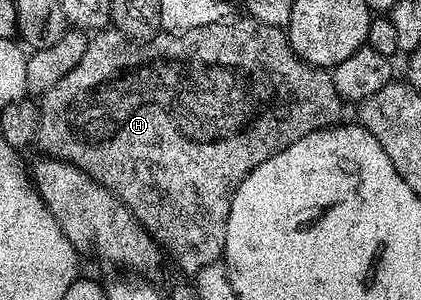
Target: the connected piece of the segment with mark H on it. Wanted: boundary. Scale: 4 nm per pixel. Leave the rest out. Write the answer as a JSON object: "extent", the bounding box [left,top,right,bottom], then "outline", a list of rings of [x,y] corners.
{"extent":[37,17,344,277],"outline":[[[231,17],[220,23],[204,25],[200,29],[159,33],[154,39],[146,42],[133,42],[118,30],[103,29],[87,42],[84,57],[80,57],[73,69],[61,81],[56,81],[56,85],[52,85],[52,89],[48,89],[40,99],[42,116],[37,146],[42,146],[46,150],[43,152],[49,158],[63,159],[65,163],[76,165],[84,173],[91,175],[97,183],[103,183],[114,192],[161,244],[165,254],[174,258],[175,265],[186,277],[198,276],[208,265],[223,258],[232,197],[244,177],[248,177],[248,173],[252,173],[256,165],[268,161],[268,157],[272,157],[277,151],[288,149],[288,145],[300,141],[300,137],[308,137],[308,133],[335,126],[341,120],[338,118],[342,115],[342,107],[344,108],[340,93],[336,93],[333,74],[327,68],[313,67],[311,63],[305,63],[292,49],[290,38],[283,28],[264,25],[264,21],[249,17],[241,18]]]}

